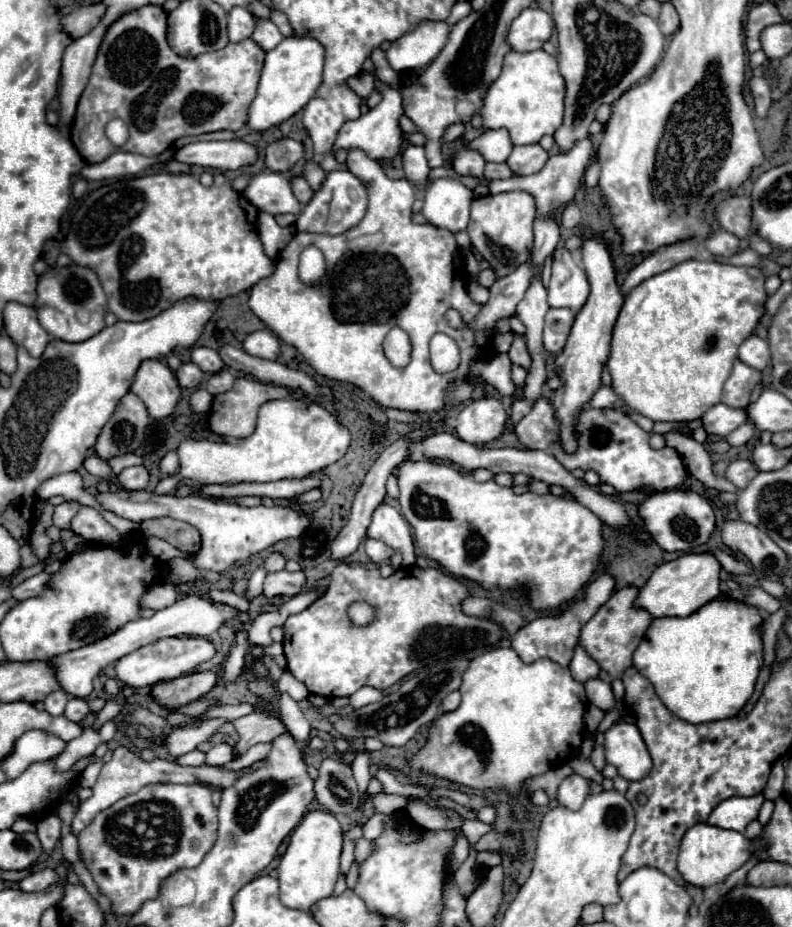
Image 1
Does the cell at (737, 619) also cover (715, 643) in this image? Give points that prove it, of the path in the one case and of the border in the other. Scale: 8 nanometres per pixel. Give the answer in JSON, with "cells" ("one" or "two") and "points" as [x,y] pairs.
{"cells":"one","points":[[719,625]]}

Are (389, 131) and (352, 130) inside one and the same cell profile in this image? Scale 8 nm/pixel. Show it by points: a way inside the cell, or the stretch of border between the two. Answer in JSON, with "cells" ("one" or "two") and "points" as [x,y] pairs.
{"cells":"one","points":[[374,143]]}

